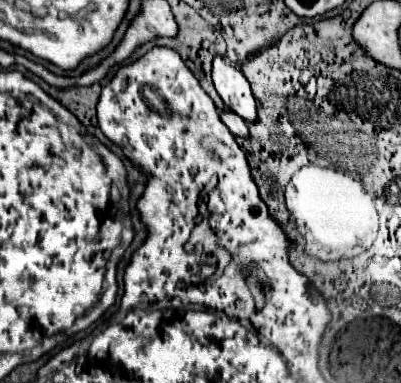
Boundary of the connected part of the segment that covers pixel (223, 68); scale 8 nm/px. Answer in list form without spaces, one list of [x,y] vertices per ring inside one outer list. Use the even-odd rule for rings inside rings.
[[[215,55],[213,57],[213,83],[215,83],[215,89],[221,95],[223,103],[231,111],[235,111],[247,123],[251,123],[257,117],[255,99],[251,95],[249,81],[223,55]]]

